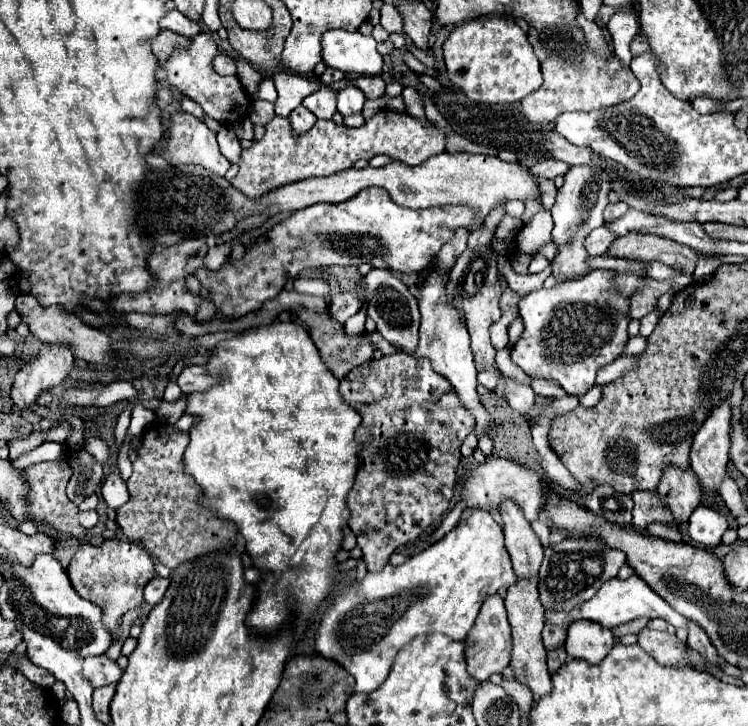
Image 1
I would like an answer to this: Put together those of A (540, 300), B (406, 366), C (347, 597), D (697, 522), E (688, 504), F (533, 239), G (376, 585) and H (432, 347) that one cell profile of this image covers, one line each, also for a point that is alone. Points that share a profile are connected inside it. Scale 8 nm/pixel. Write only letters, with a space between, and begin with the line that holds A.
A
B
C G
D
E
F
H

